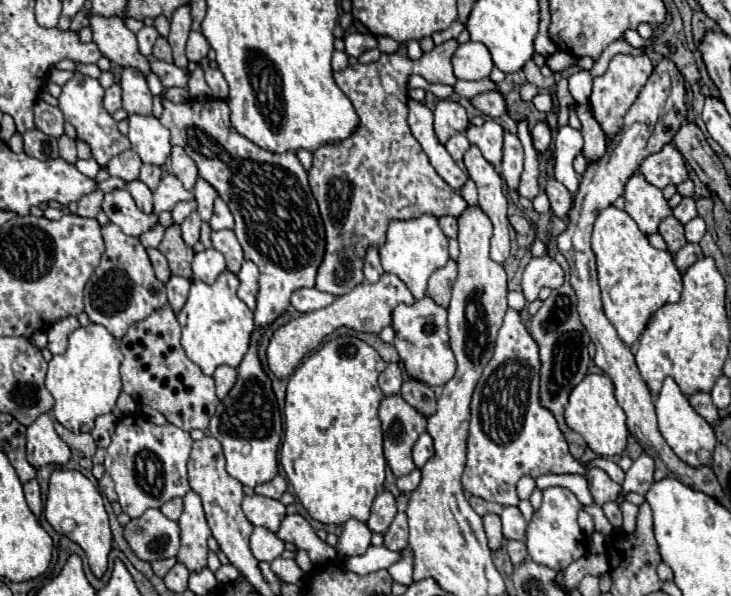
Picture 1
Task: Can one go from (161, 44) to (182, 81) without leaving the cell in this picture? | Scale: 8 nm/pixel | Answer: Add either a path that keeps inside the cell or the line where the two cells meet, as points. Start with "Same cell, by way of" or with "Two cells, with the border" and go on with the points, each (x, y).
Two cells, with the border (151, 57), (161, 59), (162, 61), (167, 61), (168, 63), (173, 62)

